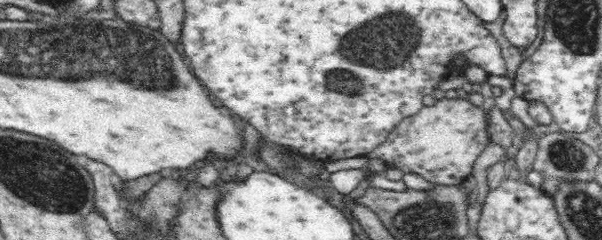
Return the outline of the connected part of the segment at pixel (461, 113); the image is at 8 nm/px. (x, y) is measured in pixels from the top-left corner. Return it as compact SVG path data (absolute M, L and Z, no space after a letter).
M462 98L429 99L414 116L405 118L387 136L388 140L366 156L381 158L387 165L414 172L435 185L458 185L472 175L476 158L490 142L482 107Z

